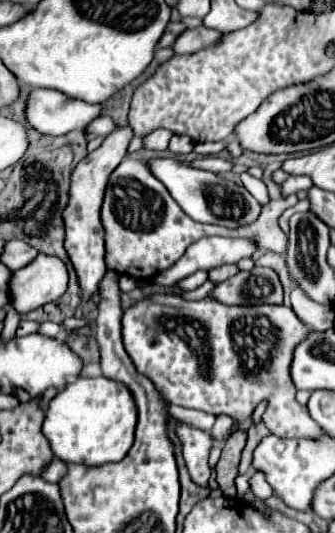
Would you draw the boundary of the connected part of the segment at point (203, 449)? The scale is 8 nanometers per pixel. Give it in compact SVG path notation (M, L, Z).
M177 421L175 435L183 447L183 459L191 479L197 485L207 487L207 479L211 475L207 461L209 461L209 451L213 447L213 437L207 431L195 429L183 421Z

